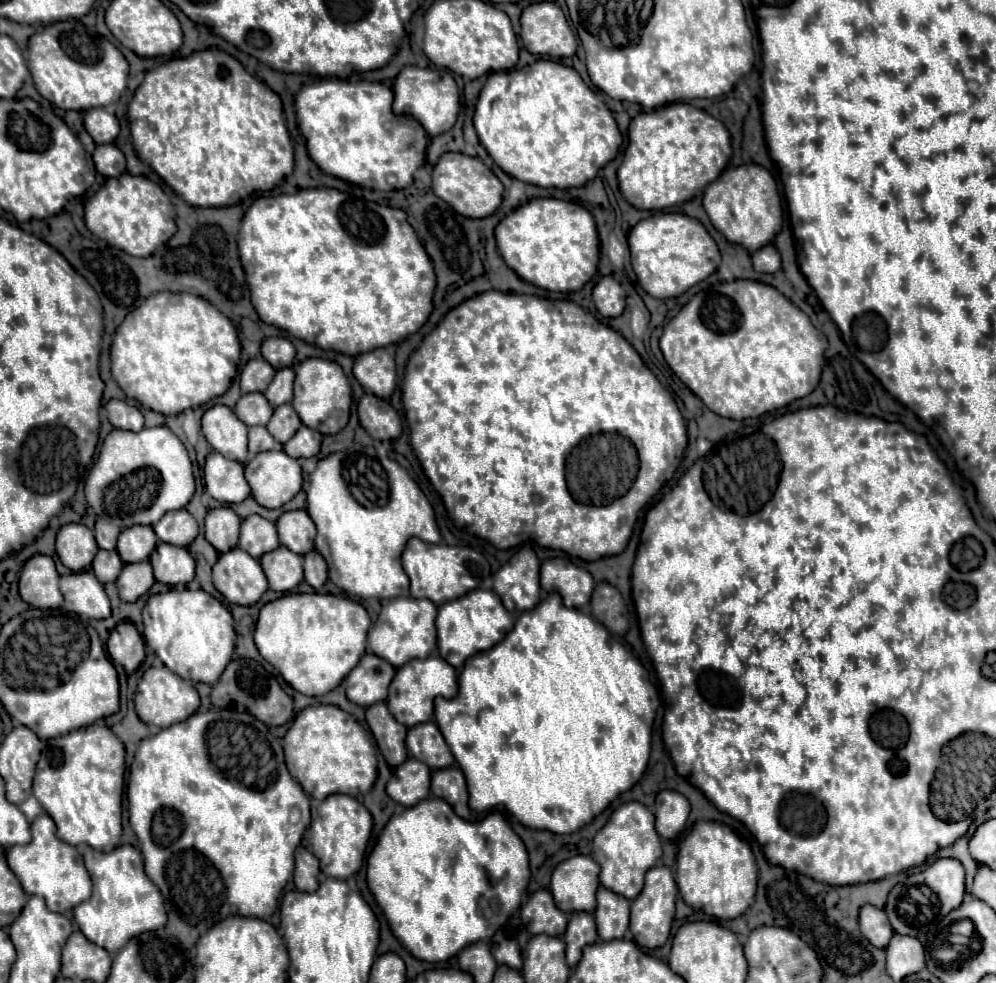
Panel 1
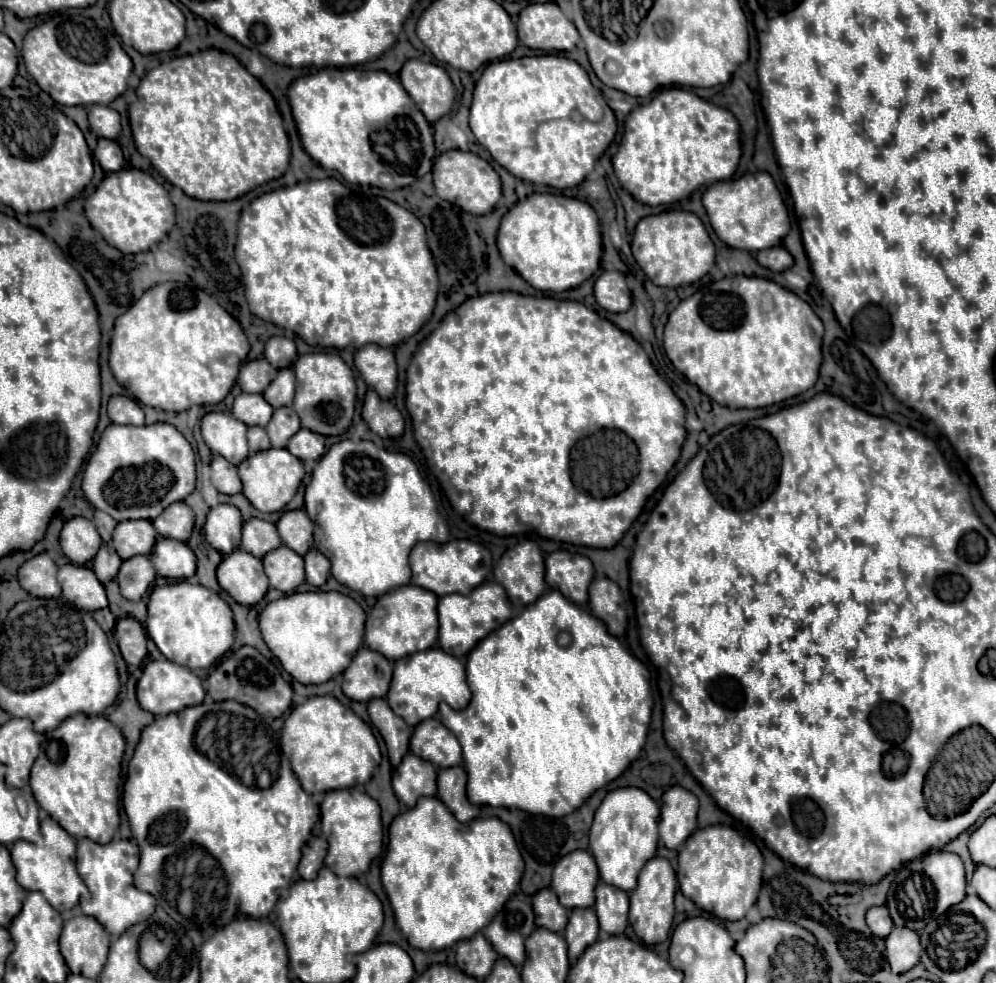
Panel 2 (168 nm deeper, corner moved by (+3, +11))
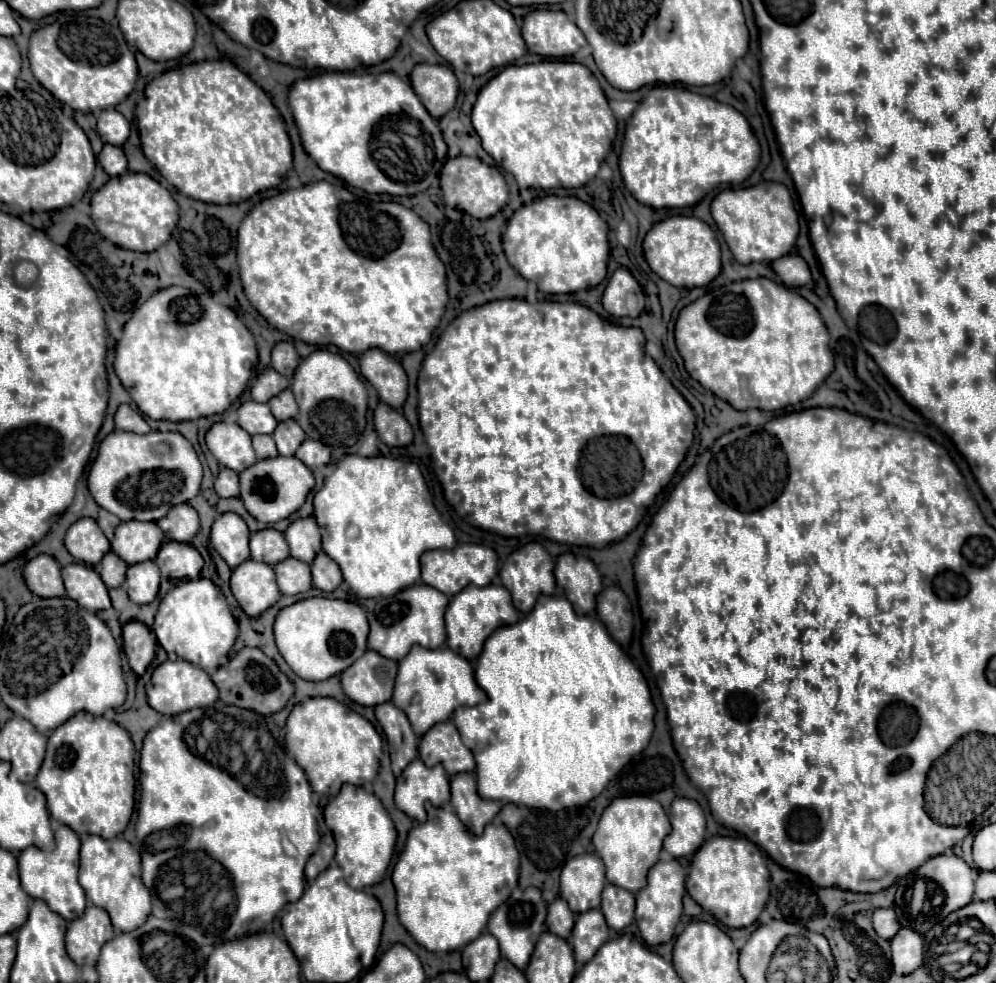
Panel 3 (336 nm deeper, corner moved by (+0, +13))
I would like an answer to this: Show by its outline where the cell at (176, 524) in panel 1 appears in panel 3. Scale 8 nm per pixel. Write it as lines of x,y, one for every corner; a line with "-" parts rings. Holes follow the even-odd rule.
183,503
181,507
173,507
173,511
169,511
165,519
159,519
157,525
161,527
167,539
179,543
191,543
191,539
199,531
199,515
189,503

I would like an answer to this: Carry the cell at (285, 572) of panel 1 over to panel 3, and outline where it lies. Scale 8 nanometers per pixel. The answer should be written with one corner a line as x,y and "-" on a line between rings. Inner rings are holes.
283,559
275,567
277,585
283,595
297,595
311,587
311,571
307,563
301,563
299,559

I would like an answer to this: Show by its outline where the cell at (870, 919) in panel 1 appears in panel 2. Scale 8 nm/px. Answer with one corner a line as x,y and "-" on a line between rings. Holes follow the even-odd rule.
872,907
872,909
866,913
866,923
868,923
870,931
872,931
874,935
882,937
882,939
884,939
884,937
892,931
892,927
894,927
894,923
890,921
890,913
888,913
886,907

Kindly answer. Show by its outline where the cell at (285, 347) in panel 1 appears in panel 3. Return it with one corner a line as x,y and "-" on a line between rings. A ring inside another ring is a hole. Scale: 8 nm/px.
279,341
275,347
273,347
273,353
271,353
271,367
275,371
279,371
281,375
285,375
287,379
293,377
295,373
295,367
299,363
299,355
293,347
291,341

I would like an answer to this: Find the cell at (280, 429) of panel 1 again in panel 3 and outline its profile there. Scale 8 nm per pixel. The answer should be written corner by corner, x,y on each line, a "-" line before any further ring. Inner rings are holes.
285,419
285,421
279,421
277,431
273,433
273,439
281,455
293,455
297,447
305,441
305,431
301,431
295,419

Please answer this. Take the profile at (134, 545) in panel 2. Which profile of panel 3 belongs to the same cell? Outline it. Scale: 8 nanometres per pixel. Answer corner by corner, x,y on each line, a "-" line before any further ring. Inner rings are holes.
125,521
115,531
111,551
117,553
121,559
125,559
127,565
133,565
145,559
155,559
163,541
165,537
163,531
157,527
157,523

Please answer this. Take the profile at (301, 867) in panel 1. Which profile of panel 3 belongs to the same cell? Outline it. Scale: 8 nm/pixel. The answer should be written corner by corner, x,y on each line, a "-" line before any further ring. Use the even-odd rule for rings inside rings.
325,835
325,837
321,839
321,843
319,843
319,849
309,857
309,861
307,861
307,865
305,865
305,877
307,877
309,883
313,883
313,879
315,879
323,869
329,867
333,855
335,855
335,841
333,841
331,835

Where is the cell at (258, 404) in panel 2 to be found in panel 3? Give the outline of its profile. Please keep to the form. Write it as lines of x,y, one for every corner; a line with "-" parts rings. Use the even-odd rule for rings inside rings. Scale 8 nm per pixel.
245,401
239,407
239,421
237,423
251,435
257,435
257,433
271,435
277,427
277,419
269,411
269,405
257,403
257,401

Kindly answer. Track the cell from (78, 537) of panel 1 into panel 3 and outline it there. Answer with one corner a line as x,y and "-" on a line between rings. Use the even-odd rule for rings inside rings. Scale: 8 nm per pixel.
79,519
67,529
65,547
75,559
87,565
97,565
109,551
109,541
95,519

